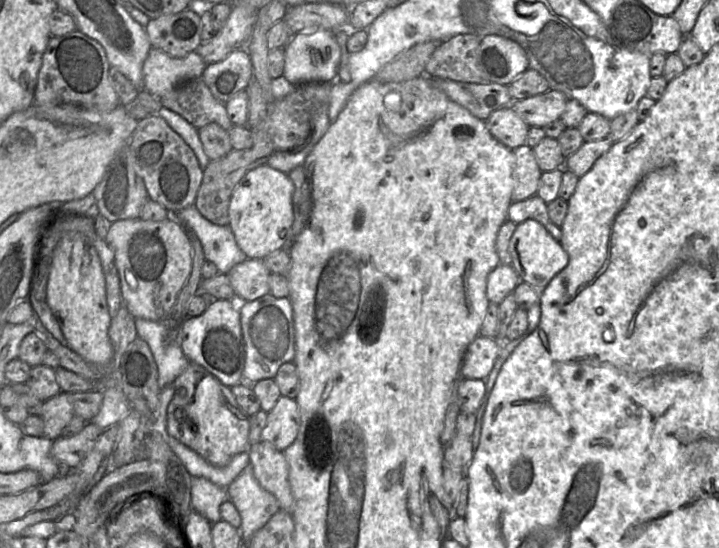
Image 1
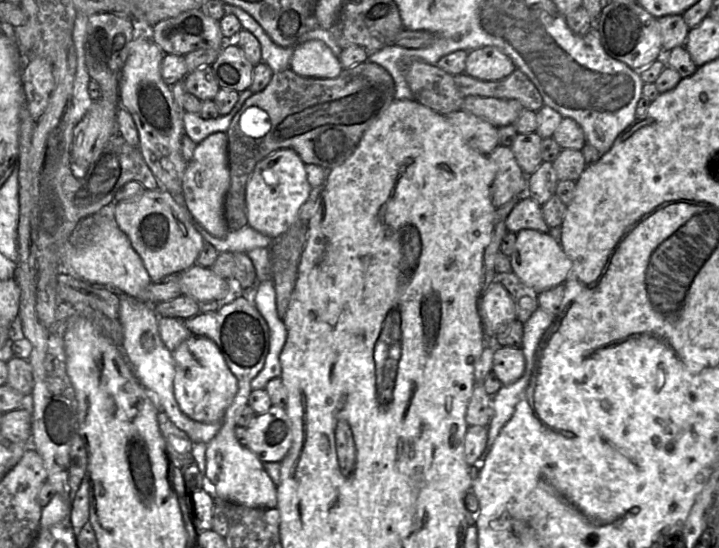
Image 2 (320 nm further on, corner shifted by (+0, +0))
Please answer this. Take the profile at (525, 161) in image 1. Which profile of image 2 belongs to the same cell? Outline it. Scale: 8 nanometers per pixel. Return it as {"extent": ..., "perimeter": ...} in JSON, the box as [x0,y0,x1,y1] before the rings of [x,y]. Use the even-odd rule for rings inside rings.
{"extent":[489,145,527,209],"perimeter":[[[499,145],[489,158],[495,166],[492,202],[498,209],[513,198],[527,194],[527,175],[519,166],[510,147]]]}

